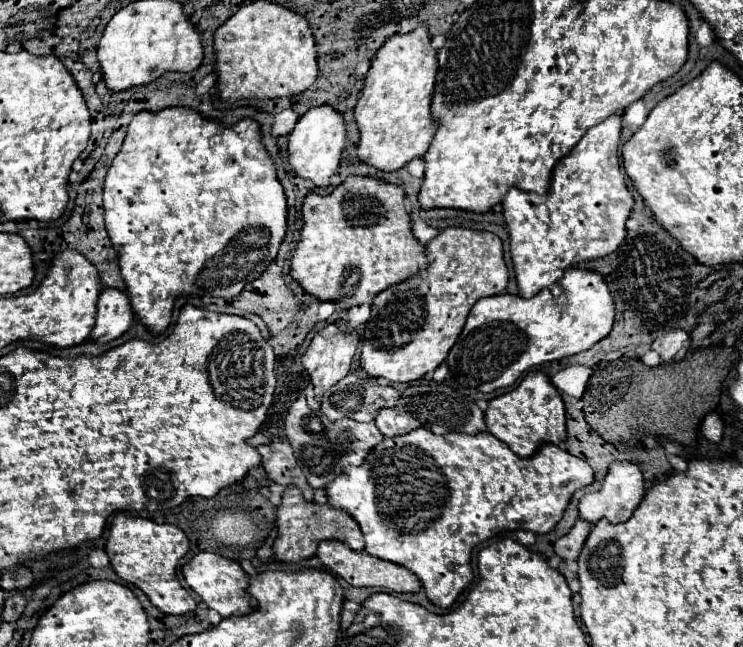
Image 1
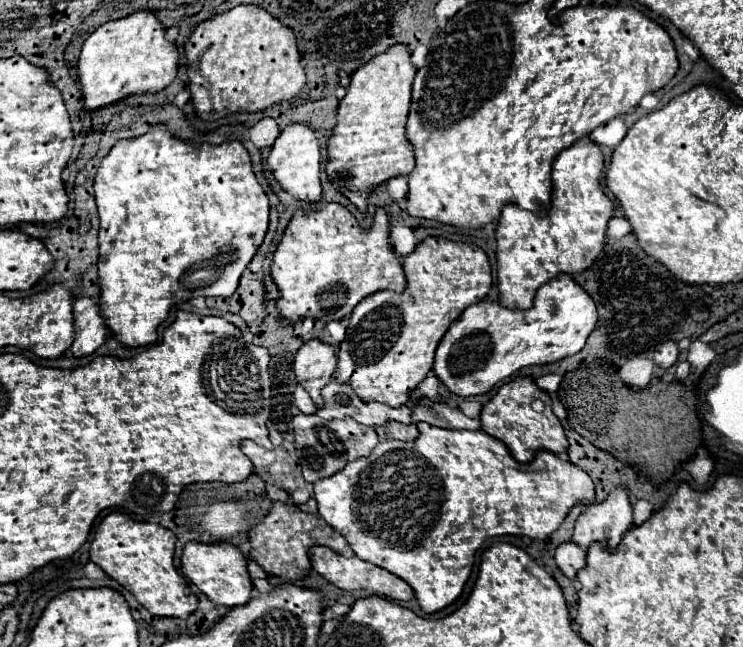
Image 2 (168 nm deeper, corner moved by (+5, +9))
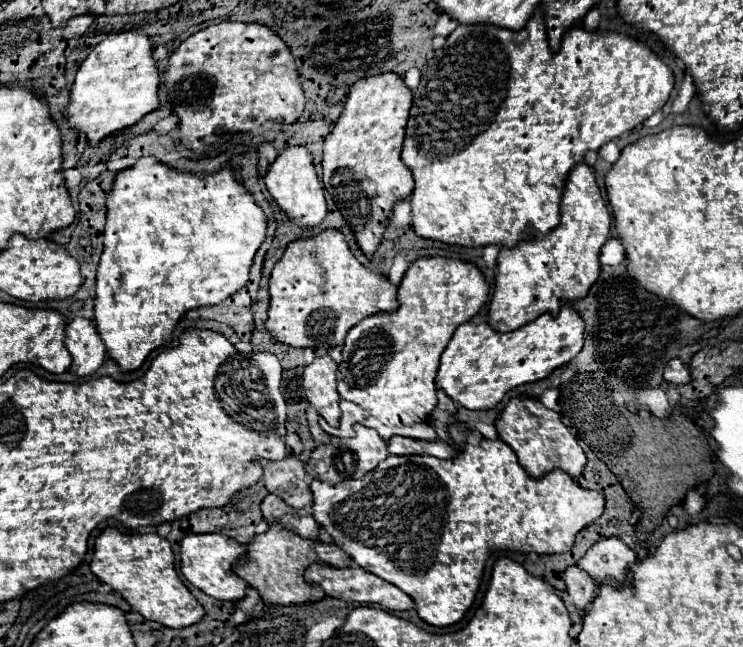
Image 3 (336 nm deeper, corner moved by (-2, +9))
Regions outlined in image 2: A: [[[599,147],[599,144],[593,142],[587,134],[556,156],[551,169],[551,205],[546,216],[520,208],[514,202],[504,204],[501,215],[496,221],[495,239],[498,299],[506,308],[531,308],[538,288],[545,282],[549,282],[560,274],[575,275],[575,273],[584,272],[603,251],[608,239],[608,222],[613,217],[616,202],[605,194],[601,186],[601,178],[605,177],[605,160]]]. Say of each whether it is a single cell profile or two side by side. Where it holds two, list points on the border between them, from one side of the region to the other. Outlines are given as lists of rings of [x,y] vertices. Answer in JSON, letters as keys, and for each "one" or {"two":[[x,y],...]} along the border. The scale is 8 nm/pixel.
{"A":"one"}

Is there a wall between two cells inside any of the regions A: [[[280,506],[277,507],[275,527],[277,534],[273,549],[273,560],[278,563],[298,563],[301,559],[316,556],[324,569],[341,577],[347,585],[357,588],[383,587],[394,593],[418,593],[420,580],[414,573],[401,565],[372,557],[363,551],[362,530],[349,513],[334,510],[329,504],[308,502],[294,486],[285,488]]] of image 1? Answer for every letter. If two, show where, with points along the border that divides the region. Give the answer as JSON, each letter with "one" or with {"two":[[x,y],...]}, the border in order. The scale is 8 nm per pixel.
{"A":{"two":[[362,551],[353,550],[340,540],[327,539],[322,540],[317,545],[315,555]]}}

